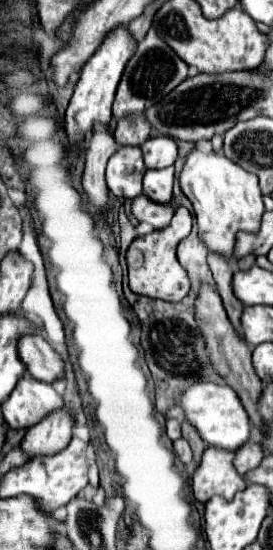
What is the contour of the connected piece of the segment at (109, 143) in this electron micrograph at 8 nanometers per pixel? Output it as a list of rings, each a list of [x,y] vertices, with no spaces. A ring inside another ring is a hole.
[[[95,126],[89,148],[87,148],[87,156],[85,156],[83,190],[87,194],[87,200],[101,212],[109,206],[105,166],[115,150],[117,150],[117,142],[113,134],[109,132],[109,126]]]

